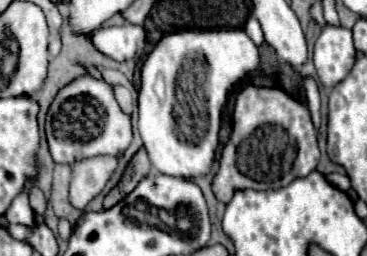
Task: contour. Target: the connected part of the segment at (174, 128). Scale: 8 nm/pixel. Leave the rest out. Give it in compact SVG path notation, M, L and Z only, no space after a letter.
M178 31L164 35L142 65L142 87L138 93L138 129L150 163L172 177L208 175L219 146L220 117L227 97L256 67L258 47L244 31Z

